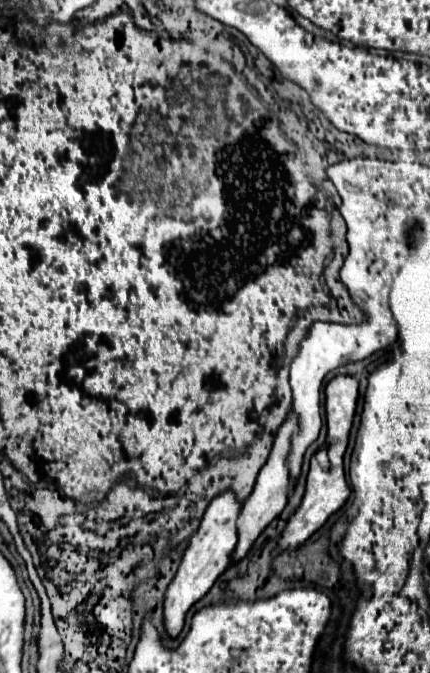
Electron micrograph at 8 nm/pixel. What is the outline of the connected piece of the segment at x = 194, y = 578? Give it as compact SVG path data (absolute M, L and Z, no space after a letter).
M231 491L221 493L219 497L211 501L211 505L207 507L201 519L199 529L189 539L189 545L183 551L183 559L179 563L177 575L169 583L165 591L165 599L163 599L163 625L171 639L177 639L177 635L183 631L187 611L213 587L217 577L229 567L231 551L235 549L235 543L237 543L237 519L241 515L241 507L243 503L239 503Z

